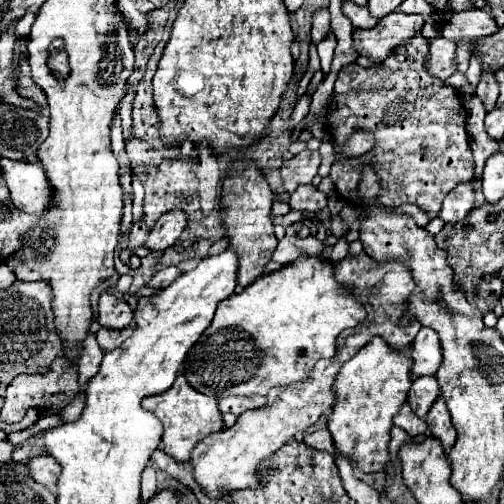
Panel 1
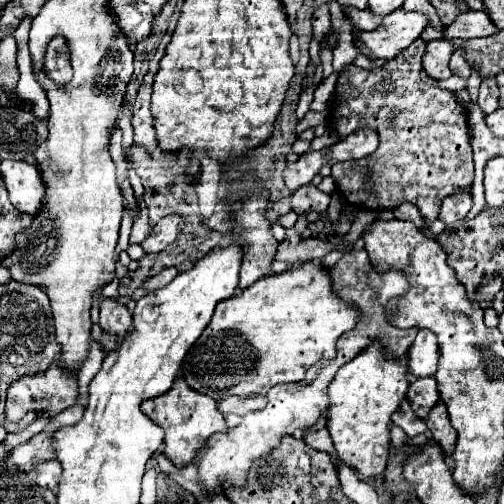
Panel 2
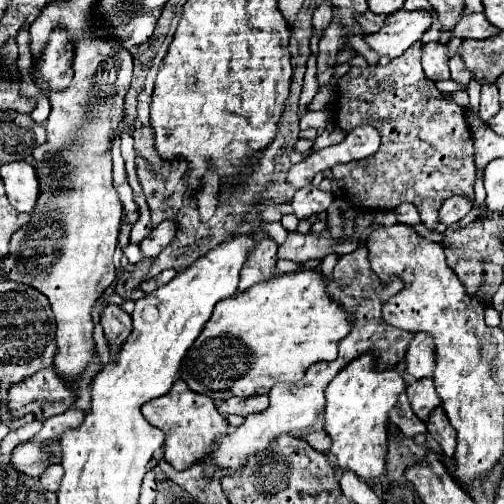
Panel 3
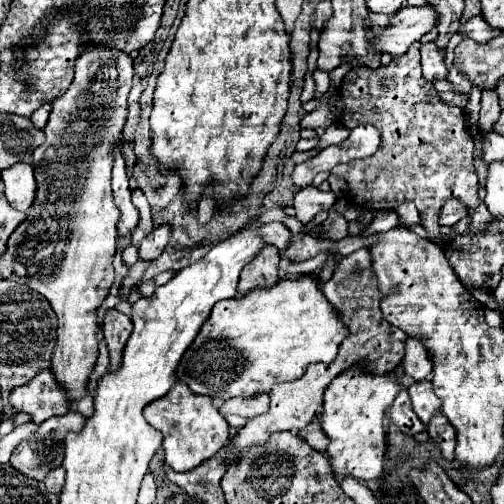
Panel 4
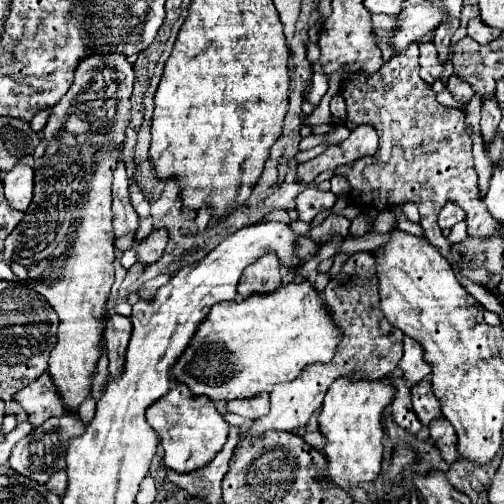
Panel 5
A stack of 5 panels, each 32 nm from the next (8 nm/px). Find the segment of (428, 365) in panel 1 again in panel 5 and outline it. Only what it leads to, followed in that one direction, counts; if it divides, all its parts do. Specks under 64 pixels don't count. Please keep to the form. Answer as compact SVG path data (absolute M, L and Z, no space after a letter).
M404 336L404 356L398 366L402 370L402 376L412 384L430 376L430 366L422 358L422 348L410 336Z

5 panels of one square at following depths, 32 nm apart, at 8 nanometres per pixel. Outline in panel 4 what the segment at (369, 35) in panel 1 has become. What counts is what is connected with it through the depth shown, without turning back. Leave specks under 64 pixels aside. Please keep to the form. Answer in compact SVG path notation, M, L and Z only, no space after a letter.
M430 4L416 6L416 8L402 8L398 14L392 16L392 24L384 28L382 36L374 38L372 44L380 52L390 52L390 56L400 56L408 50L408 46L428 34L440 14Z

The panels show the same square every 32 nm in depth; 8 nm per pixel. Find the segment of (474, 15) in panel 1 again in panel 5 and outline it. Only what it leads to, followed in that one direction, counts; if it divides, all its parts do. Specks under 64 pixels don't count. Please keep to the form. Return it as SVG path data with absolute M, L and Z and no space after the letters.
M474 18L468 22L468 36L480 44L488 44L488 42L496 40L500 34L502 32L498 28L488 28L480 18Z

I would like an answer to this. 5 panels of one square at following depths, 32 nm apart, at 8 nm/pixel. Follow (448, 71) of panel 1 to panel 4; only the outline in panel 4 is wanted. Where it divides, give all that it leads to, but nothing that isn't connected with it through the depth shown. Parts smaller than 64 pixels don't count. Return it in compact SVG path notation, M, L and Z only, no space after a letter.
M434 42L422 44L420 54L422 54L420 62L422 62L424 80L434 82L434 80L444 80L448 76L448 70L444 64L444 52Z

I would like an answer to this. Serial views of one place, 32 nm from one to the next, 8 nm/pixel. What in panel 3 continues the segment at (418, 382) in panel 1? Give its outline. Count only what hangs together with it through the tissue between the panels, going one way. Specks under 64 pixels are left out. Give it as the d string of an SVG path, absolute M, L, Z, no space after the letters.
M422 378L422 380L416 380L414 384L410 384L406 388L408 392L408 398L410 398L410 404L412 404L412 410L416 412L416 416L420 420L428 420L428 416L440 406L440 398L434 390L434 382L432 378Z

